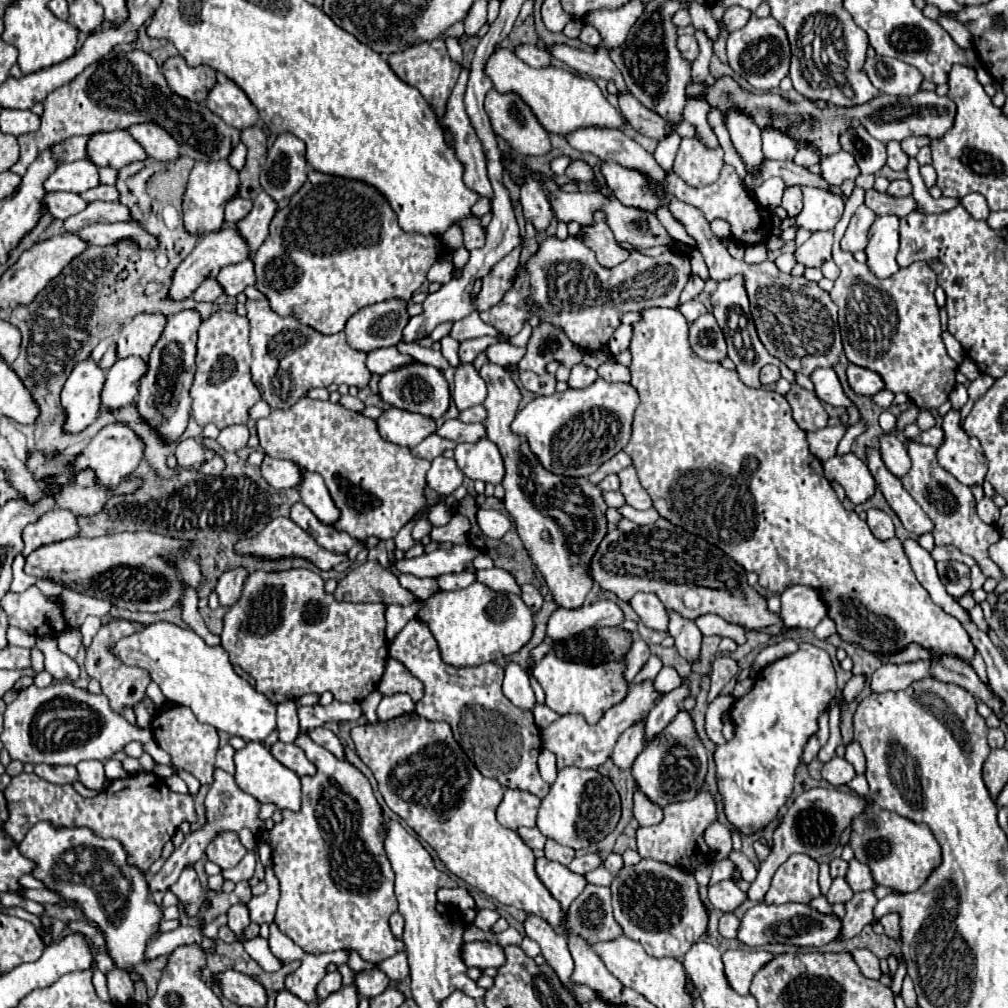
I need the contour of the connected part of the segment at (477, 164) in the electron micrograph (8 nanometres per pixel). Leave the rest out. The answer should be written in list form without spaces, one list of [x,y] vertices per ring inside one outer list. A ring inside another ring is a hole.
[[[462,68],[461,75],[457,80],[457,85],[447,101],[447,111],[443,117],[439,117],[439,123],[451,131],[453,139],[455,139],[455,157],[463,163],[465,171],[463,171],[463,183],[475,191],[479,197],[487,197],[489,201],[493,201],[493,189],[491,189],[491,183],[489,183],[489,177],[487,177],[487,163],[485,163],[485,153],[483,153],[483,145],[469,121],[469,117],[465,115],[465,103],[463,103],[463,95],[465,95],[465,83],[467,83],[467,75],[469,71]]]

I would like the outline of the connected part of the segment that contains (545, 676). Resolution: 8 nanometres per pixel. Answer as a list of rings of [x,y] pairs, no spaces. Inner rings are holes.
[[[549,651],[535,667],[533,677],[545,691],[545,705],[555,713],[579,713],[585,717],[587,723],[597,723],[607,709],[621,703],[631,687],[625,679],[625,663],[611,661],[601,665],[587,665],[587,663],[571,663],[559,659],[553,651]]]

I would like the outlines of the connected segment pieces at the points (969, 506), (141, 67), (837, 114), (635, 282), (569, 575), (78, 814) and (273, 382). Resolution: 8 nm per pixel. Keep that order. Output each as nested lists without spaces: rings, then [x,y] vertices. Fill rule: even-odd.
[[[911,441],[907,445],[907,451],[913,461],[913,467],[905,477],[901,477],[901,483],[903,483],[905,491],[919,503],[919,507],[933,521],[935,545],[955,545],[961,553],[971,555],[975,559],[975,563],[979,565],[979,569],[985,577],[993,577],[999,581],[1003,577],[1003,573],[987,555],[989,545],[999,539],[999,531],[997,531],[997,527],[987,525],[977,517],[975,497],[973,497],[971,489],[965,487],[963,483],[959,483],[953,475],[949,475],[945,469],[939,467],[939,463],[935,459],[935,451],[937,451],[935,447]]]
[[[111,51],[107,57],[91,63],[71,83],[47,95],[45,113],[41,115],[41,127],[19,137],[21,159],[11,167],[11,171],[23,175],[45,147],[65,141],[67,137],[129,129],[137,123],[155,123],[163,127],[181,145],[183,153],[195,161],[225,159],[239,143],[239,131],[233,127],[225,127],[223,121],[205,107],[205,103],[187,101],[173,93],[157,61],[149,53]],[[221,129],[225,129],[227,133],[223,133]]]
[[[727,75],[719,77],[715,85],[697,83],[693,79],[691,83],[694,99],[705,99],[711,109],[719,109],[723,123],[727,119],[727,111],[735,107],[741,113],[753,117],[755,125],[761,131],[767,125],[771,125],[773,129],[789,135],[795,141],[797,149],[809,147],[809,149],[821,151],[823,155],[833,155],[841,151],[839,135],[845,133],[849,127],[865,127],[869,135],[879,139],[881,143],[903,141],[905,137],[911,137],[911,135],[925,135],[929,139],[941,139],[953,127],[955,113],[957,113],[955,101],[949,99],[947,95],[939,97],[935,91],[919,91],[917,95],[911,95],[911,97],[893,97],[893,95],[881,93],[879,97],[873,97],[871,101],[863,105],[855,105],[855,107],[837,107],[837,105],[817,107],[815,101],[811,99],[799,99],[795,103],[789,103],[789,99],[777,93],[761,93],[761,95],[749,93],[741,89],[733,77],[727,77]]]
[[[558,222],[557,237],[549,237],[541,243],[539,251],[535,257],[529,259],[529,263],[525,265],[525,271],[517,273],[513,291],[507,291],[507,295],[503,297],[503,301],[495,307],[491,307],[489,311],[485,311],[481,317],[487,325],[497,325],[497,331],[503,335],[517,335],[523,327],[523,323],[531,317],[531,309],[535,307],[535,313],[549,321],[559,325],[561,329],[565,329],[565,333],[569,337],[583,337],[585,339],[585,351],[603,351],[603,353],[611,353],[609,351],[609,339],[613,335],[613,331],[621,325],[621,317],[627,311],[643,311],[643,309],[651,309],[651,307],[675,307],[679,303],[679,295],[683,291],[683,287],[687,285],[689,277],[691,277],[691,265],[689,265],[689,257],[685,253],[663,253],[659,257],[645,257],[639,253],[631,253],[623,263],[619,263],[617,267],[603,267],[599,265],[595,253],[583,243],[577,241],[573,237],[569,237],[567,225]],[[593,265],[593,275],[587,271],[587,267]],[[523,281],[531,281],[529,287],[523,287]]]
[[[485,363],[479,369],[479,375],[487,381],[489,393],[483,401],[487,409],[487,437],[499,447],[505,461],[505,507],[515,521],[517,533],[525,543],[525,549],[533,563],[539,567],[545,583],[549,585],[553,599],[559,607],[581,607],[587,593],[593,587],[593,577],[589,575],[589,563],[607,535],[607,503],[603,501],[603,491],[589,483],[587,477],[565,477],[555,475],[539,463],[531,451],[525,437],[511,431],[511,421],[517,415],[521,403],[521,391],[513,381],[511,373],[495,363]],[[543,531],[549,533],[549,539],[543,539]]]
[[[19,773],[3,791],[9,803],[9,821],[5,831],[17,843],[39,821],[51,821],[61,827],[89,827],[101,837],[113,837],[129,851],[129,863],[147,871],[161,857],[163,845],[173,837],[181,821],[195,821],[191,795],[173,793],[165,781],[153,773],[137,773],[133,777],[111,781],[105,791],[95,797],[81,797],[73,785],[53,785],[35,773]]]
[[[247,299],[247,317],[251,323],[251,347],[253,347],[253,381],[257,389],[261,391],[261,397],[271,405],[271,409],[285,409],[297,403],[297,399],[305,397],[309,389],[315,387],[329,387],[331,383],[347,383],[357,389],[363,389],[371,381],[371,371],[365,365],[367,353],[355,351],[347,345],[345,333],[339,331],[335,335],[323,335],[303,323],[299,323],[295,317],[279,317],[271,307],[269,301],[251,301]]]

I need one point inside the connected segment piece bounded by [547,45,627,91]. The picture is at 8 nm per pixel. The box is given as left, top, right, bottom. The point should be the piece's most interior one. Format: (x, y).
(596, 62)

